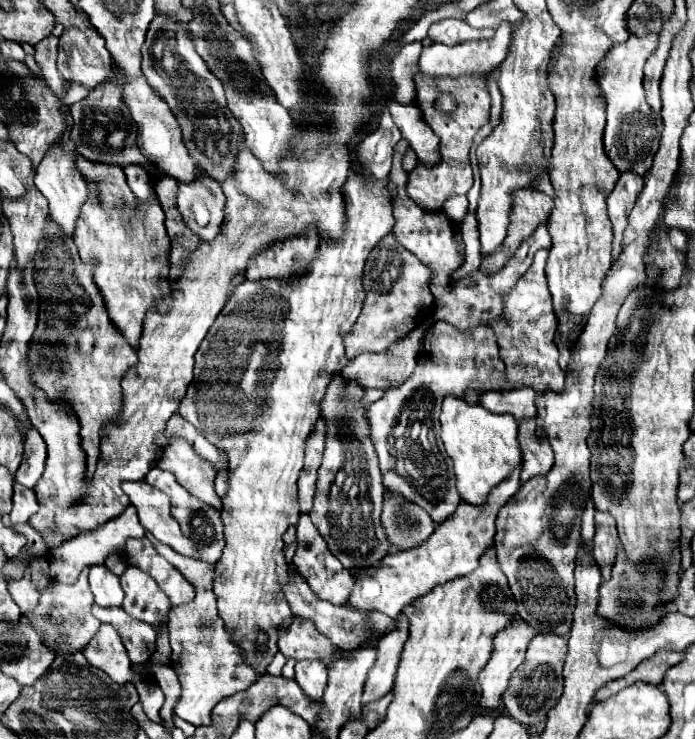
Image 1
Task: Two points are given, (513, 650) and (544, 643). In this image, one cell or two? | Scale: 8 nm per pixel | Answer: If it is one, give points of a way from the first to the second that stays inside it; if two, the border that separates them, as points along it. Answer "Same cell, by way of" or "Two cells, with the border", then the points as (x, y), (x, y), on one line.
Two cells, with the border (501, 703), (501, 695), (508, 689), (509, 679), (511, 678), (511, 675), (523, 664), (530, 642), (537, 636), (537, 633)

